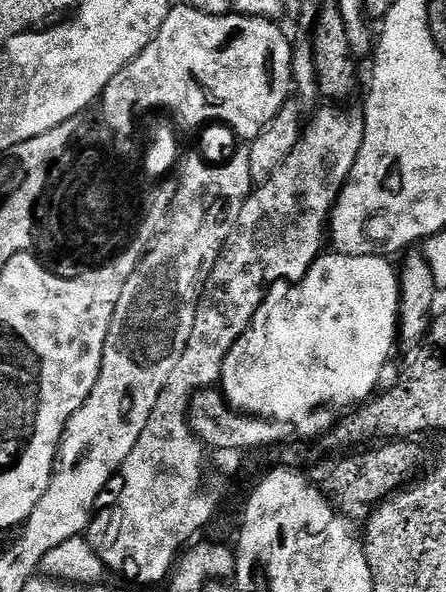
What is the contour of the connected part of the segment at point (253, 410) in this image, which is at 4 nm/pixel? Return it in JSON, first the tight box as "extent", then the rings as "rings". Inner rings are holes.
{"extent":[221,254,400,422],"rings":[[[340,254],[320,255],[318,260],[312,264],[310,271],[302,281],[294,286],[288,287],[288,292],[266,293],[265,299],[257,309],[257,314],[250,317],[251,329],[247,332],[244,340],[239,340],[230,345],[223,361],[223,374],[221,377],[221,392],[226,397],[227,403],[235,411],[251,417],[259,417],[261,420],[274,422],[294,422],[302,416],[310,417],[312,414],[326,409],[327,404],[336,404],[343,408],[346,404],[362,405],[372,399],[374,388],[378,386],[379,379],[383,376],[383,367],[391,356],[391,351],[397,348],[397,329],[399,327],[399,306],[400,306],[400,273],[396,265],[391,265],[390,259],[382,256],[345,256]]]}

